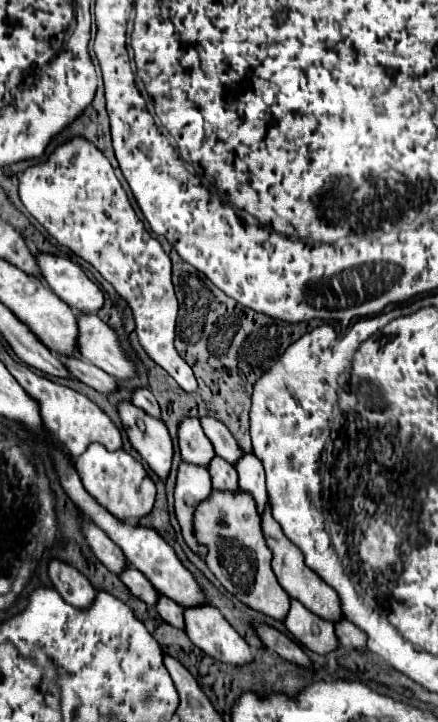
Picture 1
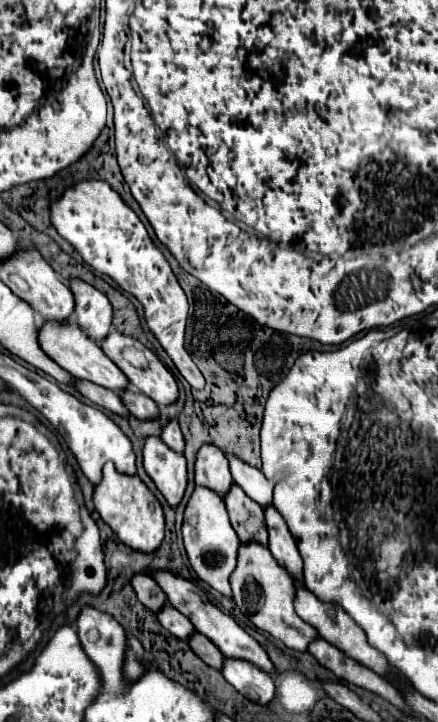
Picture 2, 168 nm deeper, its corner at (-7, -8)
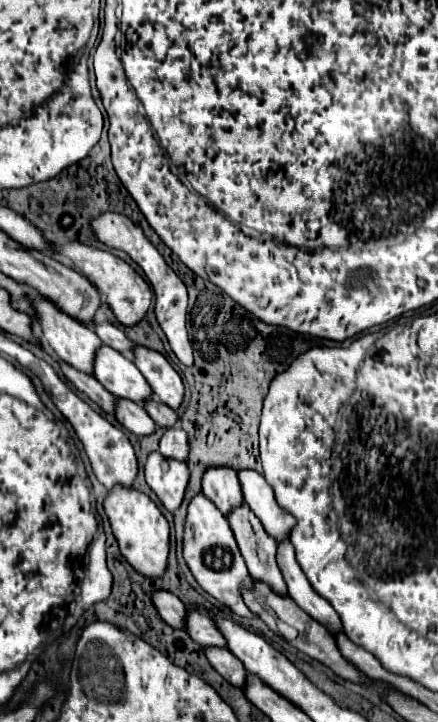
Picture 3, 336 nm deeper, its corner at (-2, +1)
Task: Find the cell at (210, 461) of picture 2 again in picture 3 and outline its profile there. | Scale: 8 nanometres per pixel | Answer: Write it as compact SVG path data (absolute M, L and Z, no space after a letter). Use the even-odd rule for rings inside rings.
M208 469L208 473L204 473L202 493L224 513L224 517L244 503L238 475L232 469Z

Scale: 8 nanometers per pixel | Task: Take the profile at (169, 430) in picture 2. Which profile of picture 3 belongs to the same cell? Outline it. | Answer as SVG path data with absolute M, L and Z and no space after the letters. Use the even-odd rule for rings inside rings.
M166 429L162 439L160 439L160 455L168 457L168 459L176 459L176 461L186 461L188 459L188 435L184 433L184 429Z

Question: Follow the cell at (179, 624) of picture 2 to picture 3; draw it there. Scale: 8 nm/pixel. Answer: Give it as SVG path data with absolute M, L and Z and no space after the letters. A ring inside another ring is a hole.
M188 607L188 635L202 647L228 647L228 641L216 627L216 621L192 607Z

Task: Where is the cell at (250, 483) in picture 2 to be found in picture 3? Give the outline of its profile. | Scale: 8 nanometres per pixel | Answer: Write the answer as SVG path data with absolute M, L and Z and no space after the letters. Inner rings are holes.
M244 471L238 473L238 477L244 491L244 501L260 519L264 531L278 543L286 541L290 537L292 527L296 525L296 519L276 503L274 491L264 479L264 475L256 471Z

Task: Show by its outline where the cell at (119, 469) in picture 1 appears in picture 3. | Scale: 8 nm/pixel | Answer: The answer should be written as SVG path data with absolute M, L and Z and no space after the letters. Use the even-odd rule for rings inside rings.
M116 487L104 499L104 511L110 519L114 537L120 545L120 553L134 567L134 571L138 571L148 579L162 579L168 567L170 527L166 517L160 513L160 509L140 491L134 491L132 487L128 489Z

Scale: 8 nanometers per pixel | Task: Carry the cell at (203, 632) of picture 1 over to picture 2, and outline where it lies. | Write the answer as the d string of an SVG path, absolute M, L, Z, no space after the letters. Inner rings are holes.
M225 656L221 674L231 686L235 686L241 694L245 694L249 700L253 700L257 704L271 702L271 698L275 694L273 678L251 662Z

